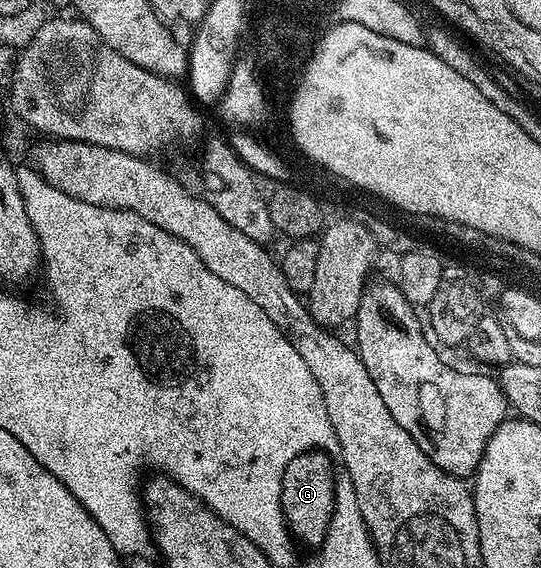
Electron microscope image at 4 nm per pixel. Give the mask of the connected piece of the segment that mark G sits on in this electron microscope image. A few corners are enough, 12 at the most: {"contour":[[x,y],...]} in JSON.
{"contour":[[326,453],[294,454],[281,508],[296,543],[322,547],[337,473]]}

